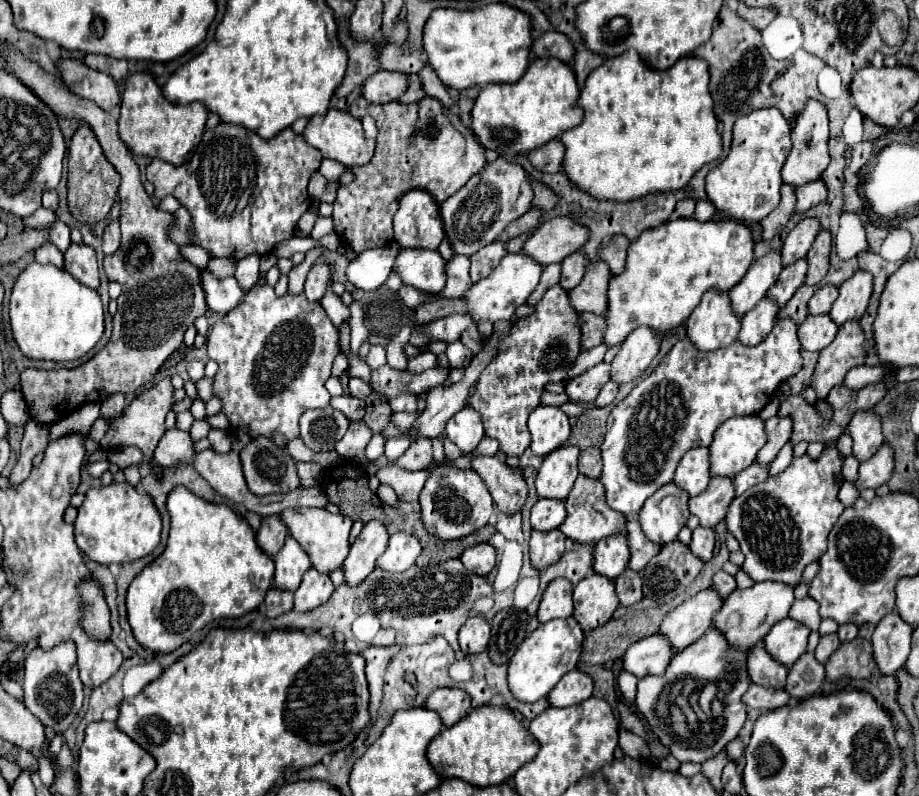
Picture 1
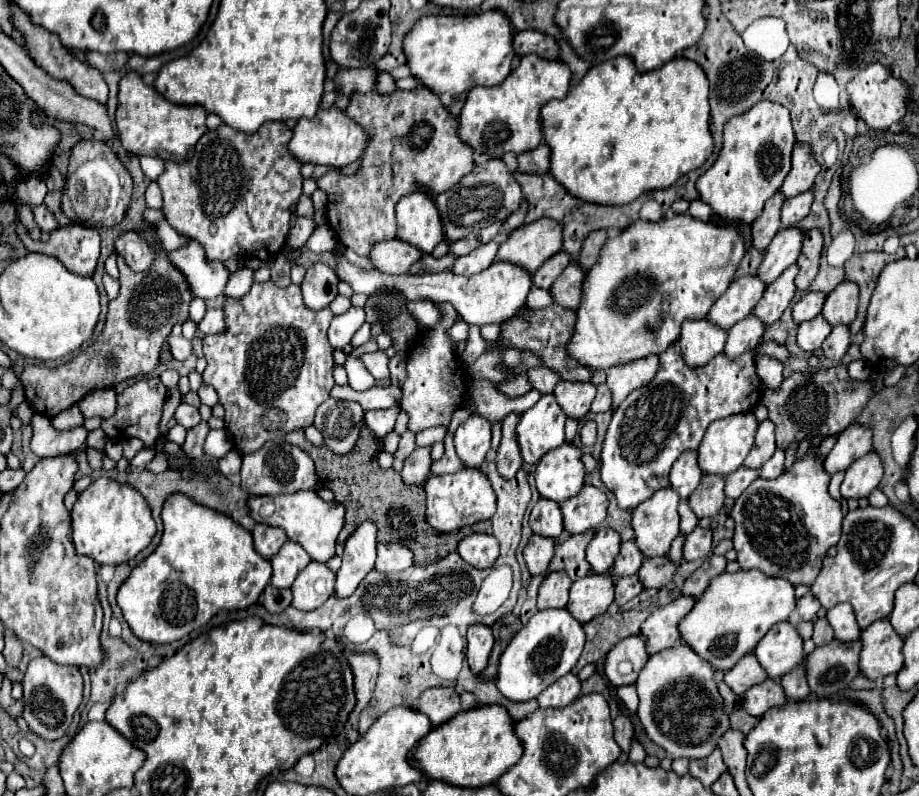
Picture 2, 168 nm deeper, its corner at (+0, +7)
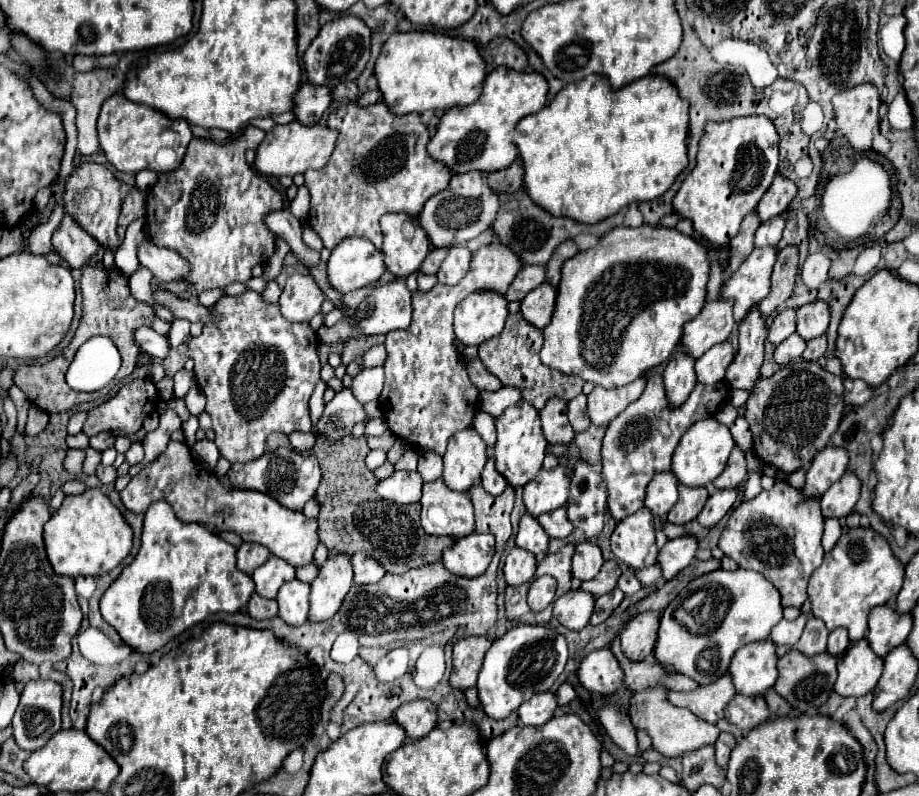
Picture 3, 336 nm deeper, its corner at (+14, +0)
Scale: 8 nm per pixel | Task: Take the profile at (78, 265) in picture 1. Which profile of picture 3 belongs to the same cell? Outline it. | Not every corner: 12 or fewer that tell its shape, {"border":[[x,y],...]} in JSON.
{"border":[[64,214],[52,236],[70,268],[82,268],[98,242]]}

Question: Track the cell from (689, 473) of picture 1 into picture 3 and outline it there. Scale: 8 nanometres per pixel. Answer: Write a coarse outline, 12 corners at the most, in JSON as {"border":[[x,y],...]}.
{"border":[[672,472],[654,476],[644,506],[654,518],[670,512],[678,498]]}

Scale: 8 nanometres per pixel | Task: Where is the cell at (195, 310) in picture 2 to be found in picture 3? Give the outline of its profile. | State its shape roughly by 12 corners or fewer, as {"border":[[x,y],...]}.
{"border":[[174,318],[168,338],[172,344],[188,342],[190,322]]}

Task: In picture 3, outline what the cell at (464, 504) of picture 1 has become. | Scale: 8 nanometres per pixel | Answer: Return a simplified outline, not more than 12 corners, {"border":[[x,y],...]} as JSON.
{"border":[[444,480],[424,484],[422,528],[432,536],[474,532],[470,496]]}

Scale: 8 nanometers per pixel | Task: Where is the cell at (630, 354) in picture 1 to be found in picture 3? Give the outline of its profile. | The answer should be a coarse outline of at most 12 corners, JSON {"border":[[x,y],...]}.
{"border":[[646,378],[588,396],[592,424],[610,424],[644,392]]}

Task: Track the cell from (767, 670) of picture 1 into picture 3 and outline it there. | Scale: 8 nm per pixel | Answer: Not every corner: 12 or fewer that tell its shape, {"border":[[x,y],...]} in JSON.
{"border":[[730,674],[694,692],[668,692],[674,706],[706,722],[724,718],[734,696]]}

